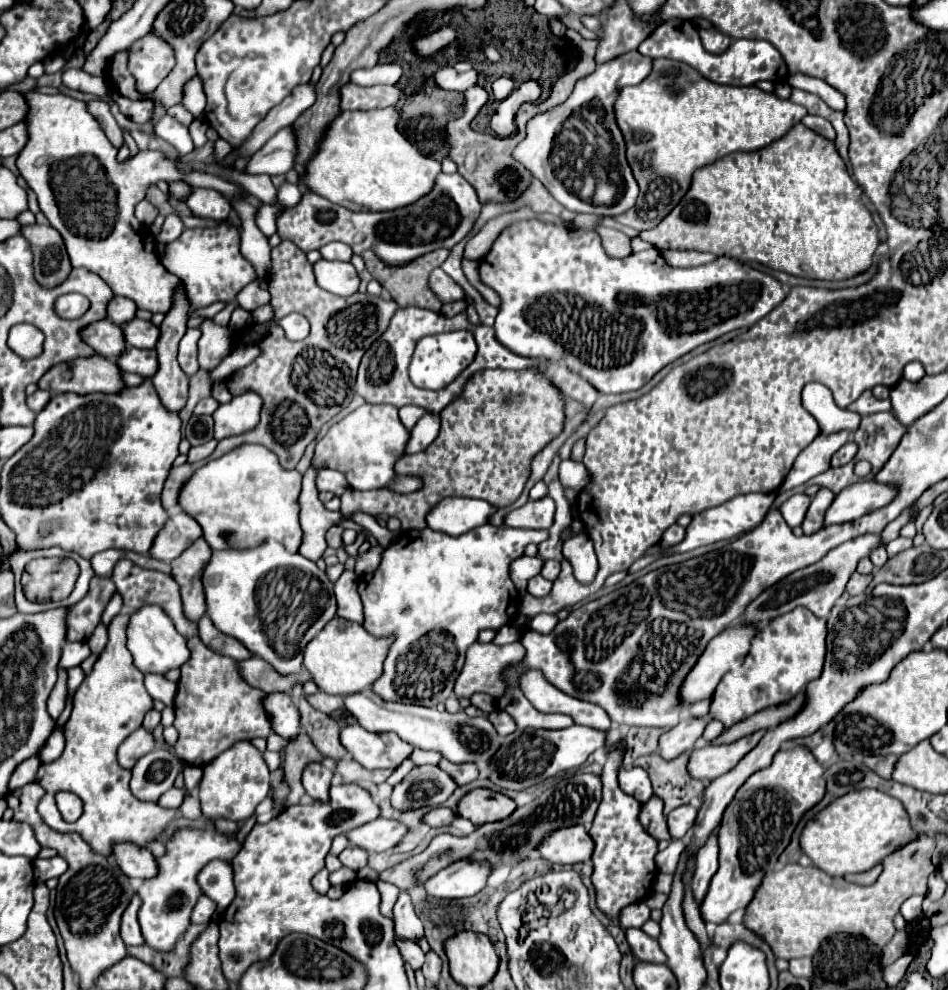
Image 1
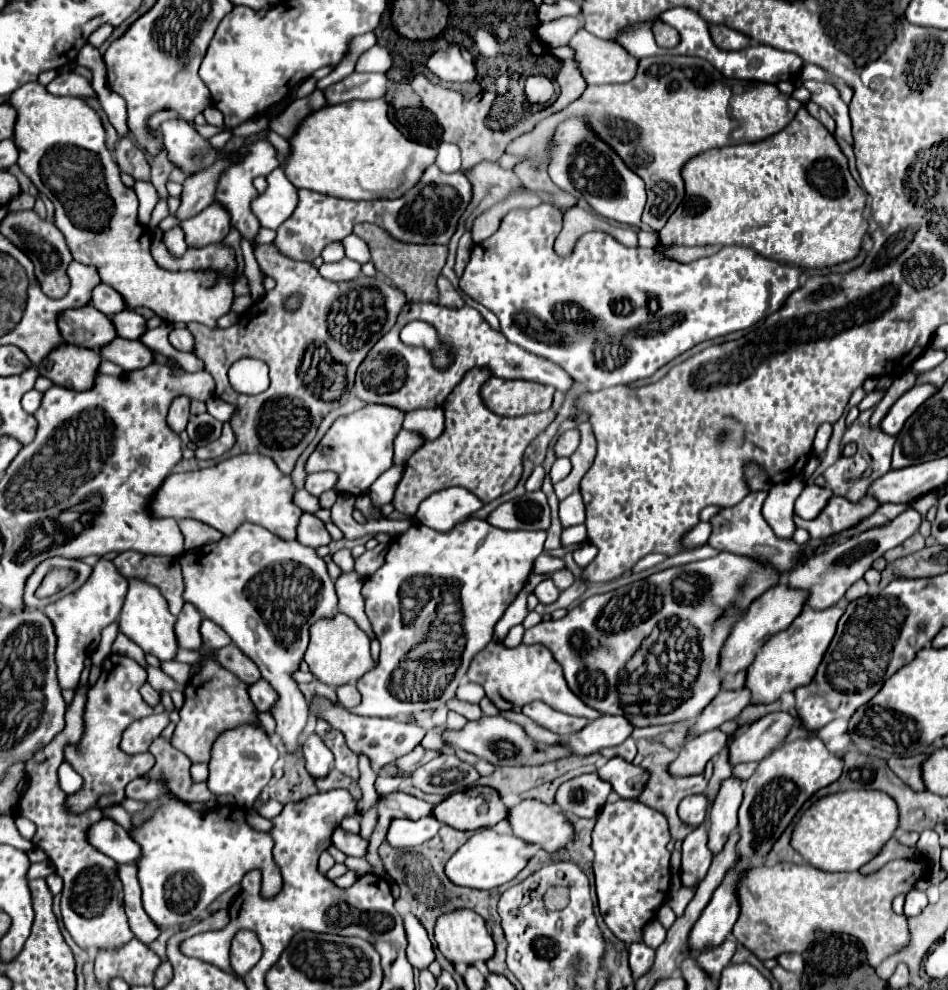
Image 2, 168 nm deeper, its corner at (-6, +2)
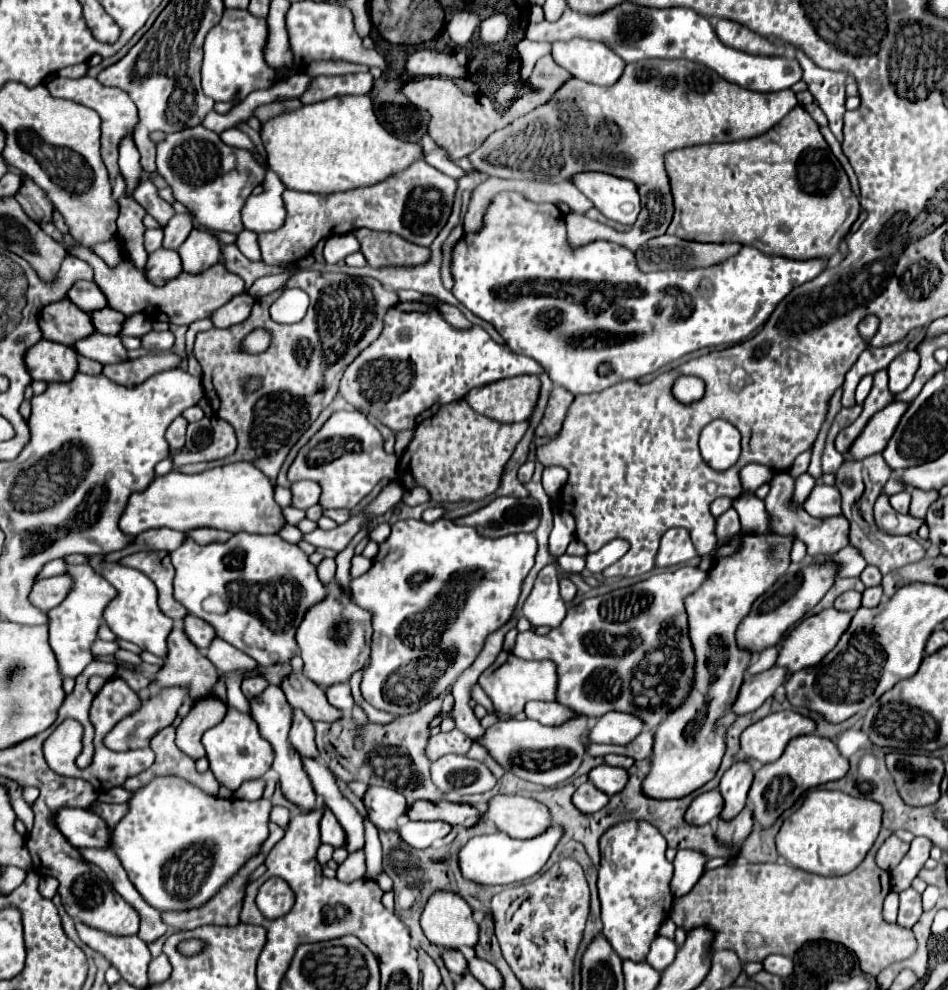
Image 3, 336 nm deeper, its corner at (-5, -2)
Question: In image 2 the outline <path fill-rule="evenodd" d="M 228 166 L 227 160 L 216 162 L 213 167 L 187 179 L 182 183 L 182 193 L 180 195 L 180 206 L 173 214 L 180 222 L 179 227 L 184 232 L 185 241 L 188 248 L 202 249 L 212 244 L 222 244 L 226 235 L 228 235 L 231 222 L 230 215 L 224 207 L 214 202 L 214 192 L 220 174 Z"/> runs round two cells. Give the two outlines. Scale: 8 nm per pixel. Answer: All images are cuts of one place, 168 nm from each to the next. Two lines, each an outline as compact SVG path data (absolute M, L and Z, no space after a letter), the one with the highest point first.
M227 160L216 162L213 167L187 179L182 183L180 206L173 214L180 223L195 217L196 214L207 209L214 202L214 192L220 174L228 166Z
M216 202L203 209L195 217L179 223L188 248L202 249L212 244L222 244L228 235L230 215Z

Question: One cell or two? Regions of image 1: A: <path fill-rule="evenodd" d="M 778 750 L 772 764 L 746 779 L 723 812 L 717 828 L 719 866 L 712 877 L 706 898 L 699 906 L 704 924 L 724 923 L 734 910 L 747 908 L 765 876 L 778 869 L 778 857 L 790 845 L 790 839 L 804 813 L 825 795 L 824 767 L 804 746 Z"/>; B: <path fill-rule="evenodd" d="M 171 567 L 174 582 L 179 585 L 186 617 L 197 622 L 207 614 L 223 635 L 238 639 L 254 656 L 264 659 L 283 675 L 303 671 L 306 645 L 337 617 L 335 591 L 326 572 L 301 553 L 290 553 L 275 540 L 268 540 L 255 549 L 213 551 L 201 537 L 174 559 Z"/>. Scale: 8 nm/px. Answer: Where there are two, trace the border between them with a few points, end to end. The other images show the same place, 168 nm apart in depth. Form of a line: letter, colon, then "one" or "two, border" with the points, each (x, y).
A: one
B: two, border (213, 551), (201, 576), (207, 613)

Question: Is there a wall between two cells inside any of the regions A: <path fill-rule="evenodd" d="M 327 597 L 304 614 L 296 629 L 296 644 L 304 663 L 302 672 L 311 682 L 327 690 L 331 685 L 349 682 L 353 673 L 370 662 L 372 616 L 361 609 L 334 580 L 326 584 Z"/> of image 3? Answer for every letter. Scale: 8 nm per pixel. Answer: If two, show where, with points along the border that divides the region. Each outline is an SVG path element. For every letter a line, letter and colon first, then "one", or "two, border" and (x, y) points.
A: one

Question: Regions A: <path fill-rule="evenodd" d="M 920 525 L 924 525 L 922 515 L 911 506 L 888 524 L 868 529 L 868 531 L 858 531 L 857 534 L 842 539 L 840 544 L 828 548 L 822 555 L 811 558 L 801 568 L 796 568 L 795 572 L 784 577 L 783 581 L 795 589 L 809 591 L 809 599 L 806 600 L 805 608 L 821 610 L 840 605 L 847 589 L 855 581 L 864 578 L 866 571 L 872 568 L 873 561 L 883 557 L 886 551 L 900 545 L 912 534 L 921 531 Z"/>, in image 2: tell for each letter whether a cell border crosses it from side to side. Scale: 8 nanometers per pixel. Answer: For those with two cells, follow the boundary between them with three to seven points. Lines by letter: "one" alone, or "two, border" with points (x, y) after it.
A: one

